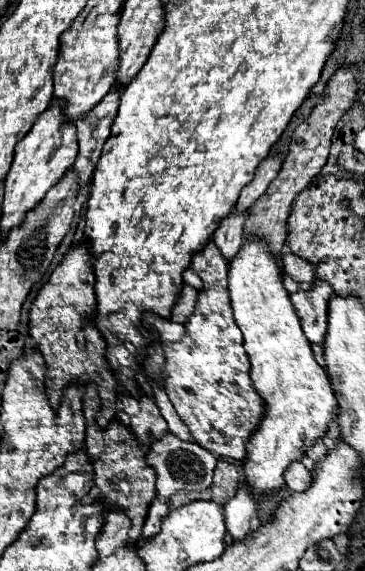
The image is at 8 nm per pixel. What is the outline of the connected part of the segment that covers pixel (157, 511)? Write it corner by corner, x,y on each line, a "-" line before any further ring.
154,498
154,502
150,504
150,510
148,510
148,516
146,516
146,524
144,524
142,536
144,538
152,538
154,534
158,534
162,518
166,514
168,514
168,504
164,502
164,498

